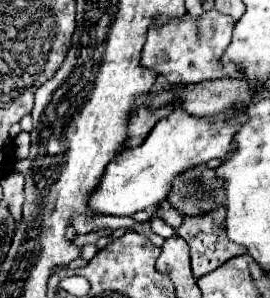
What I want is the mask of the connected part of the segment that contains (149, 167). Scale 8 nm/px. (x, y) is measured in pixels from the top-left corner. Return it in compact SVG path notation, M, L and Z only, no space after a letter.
M177 108L169 116L161 118L149 136L137 148L127 148L119 152L105 168L105 174L99 178L97 188L89 194L87 206L95 214L109 216L133 216L141 210L153 210L159 202L165 200L173 178L197 164L207 164L213 158L225 158L229 144L237 128L225 124L229 114L219 114L213 118L197 118Z

